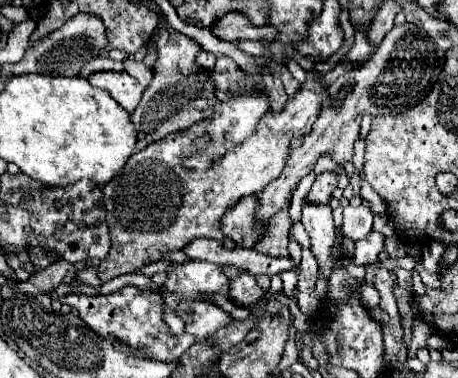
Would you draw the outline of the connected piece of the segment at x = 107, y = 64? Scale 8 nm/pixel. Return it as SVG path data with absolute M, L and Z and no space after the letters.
M93 58L81 68L81 74L87 78L89 74L99 72L99 70L123 70L123 62L117 62L111 58Z

